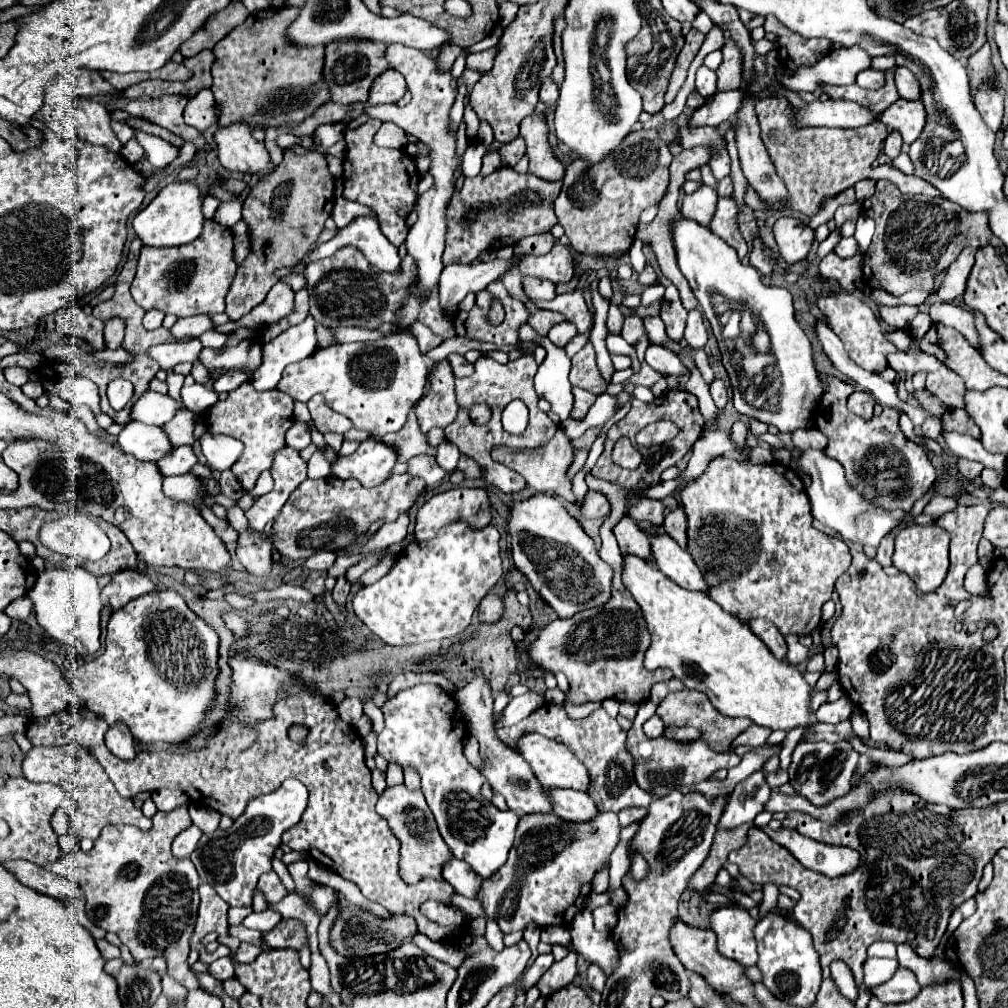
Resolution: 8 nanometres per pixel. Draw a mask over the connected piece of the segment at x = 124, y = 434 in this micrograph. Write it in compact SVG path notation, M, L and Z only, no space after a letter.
M129 422L117 436L121 450L141 458L145 462L157 462L171 452L169 438L165 438L163 428L149 426L141 422Z

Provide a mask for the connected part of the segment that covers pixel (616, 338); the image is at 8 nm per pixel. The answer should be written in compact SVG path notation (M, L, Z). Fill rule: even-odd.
M607 332L607 350L613 354L627 354L631 356L631 360L635 354L635 346L627 344L619 334L611 334L611 332Z

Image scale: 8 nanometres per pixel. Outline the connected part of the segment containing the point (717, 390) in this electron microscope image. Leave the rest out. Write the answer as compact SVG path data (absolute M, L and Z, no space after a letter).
M715 378L711 382L711 396L713 396L717 408L723 408L727 404L727 388L725 388L725 384L723 384L721 378Z

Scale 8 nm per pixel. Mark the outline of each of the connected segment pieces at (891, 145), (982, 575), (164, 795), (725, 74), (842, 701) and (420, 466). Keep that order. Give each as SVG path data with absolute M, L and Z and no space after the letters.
M891 132L883 144L883 152L893 160L901 154L901 146L903 146L903 140L901 140L901 134L899 132Z
M975 564L966 573L965 589L975 596L988 596L986 572L980 564Z
M159 790L159 792L153 792L151 800L155 802L155 806L159 810L173 810L177 808L177 804L185 804L189 802L189 796L185 796L181 790Z
M729 40L723 48L723 60L719 70L717 70L717 88L719 90L731 90L741 86L741 68L743 62L743 54L737 48L737 44L733 40Z
M841 696L837 702L825 702L817 710L817 720L827 724L839 724L847 720L851 714L851 700L847 696Z
M424 454L409 460L409 472L423 478L427 486L437 486L447 476L447 472L435 462L435 457Z

